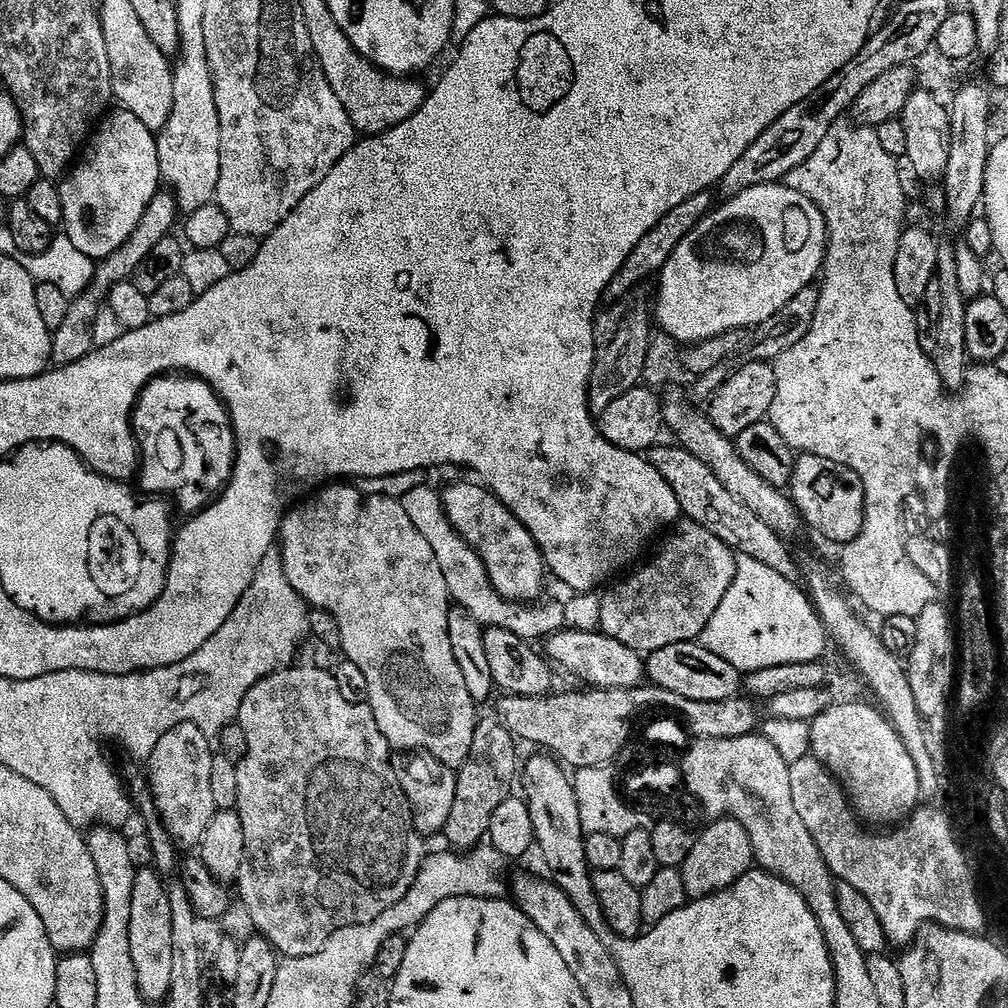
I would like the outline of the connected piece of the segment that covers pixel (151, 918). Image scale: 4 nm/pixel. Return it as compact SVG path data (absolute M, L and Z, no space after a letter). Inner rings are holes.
M155 867L140 868L136 873L134 890L132 891L132 917L130 918L130 944L132 957L136 966L136 976L139 978L140 991L146 1000L165 999L169 995L162 980L171 978L173 981L178 976L178 953L176 950L174 922L172 921L171 907L151 908L148 904L167 905L170 900L170 892L160 885L161 873ZM164 970L164 974L162 974ZM168 974L168 976L166 976Z

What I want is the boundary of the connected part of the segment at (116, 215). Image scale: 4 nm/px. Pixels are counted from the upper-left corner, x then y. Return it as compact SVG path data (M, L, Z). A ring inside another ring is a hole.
M125 110L118 112L117 116L108 114L99 121L78 163L63 177L64 184L59 189L64 211L62 224L63 227L68 227L66 235L82 254L88 255L95 262L107 259L134 234L138 224L149 215L148 203L155 198L156 191L162 185L156 136L133 113Z

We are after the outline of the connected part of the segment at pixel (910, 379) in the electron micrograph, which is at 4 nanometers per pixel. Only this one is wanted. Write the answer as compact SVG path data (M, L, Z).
M852 123L848 128L839 128L836 124L826 137L828 140L822 138L822 146L818 146L818 150L814 150L814 154L806 162L802 162L802 166L795 168L786 177L787 183L807 192L819 203L820 209L824 211L824 219L828 222L828 242L822 269L824 285L820 288L820 297L817 298L816 308L814 307L812 312L812 322L808 325L808 330L802 339L793 348L781 352L775 361L776 397L773 398L770 412L784 439L797 449L800 447L800 450L811 450L817 454L831 454L848 462L872 460L877 452L880 458L886 458L894 464L916 464L918 471L921 472L921 476L918 477L920 484L926 486L923 472L928 467L924 465L922 458L918 458L918 454L921 450L928 452L928 448L944 448L944 444L924 444L924 428L932 428L932 420L944 420L944 404L940 404L940 392L936 392L936 376L939 371L936 369L935 359L924 353L924 348L920 345L920 328L916 325L915 314L912 313L913 305L904 299L896 281L896 255L900 245L900 233L906 227L904 211L908 208L908 200L904 197L904 184L900 181L900 168L896 165L895 158L888 153L889 145L885 143L881 133L875 127L857 126Z

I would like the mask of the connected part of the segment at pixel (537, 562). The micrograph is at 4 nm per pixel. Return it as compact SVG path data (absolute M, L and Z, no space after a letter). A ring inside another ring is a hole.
M452 484L443 489L444 510L449 522L484 561L492 584L501 596L511 601L535 601L535 596L544 588L544 568L546 572L540 545L509 505L493 496L487 487L476 484Z

